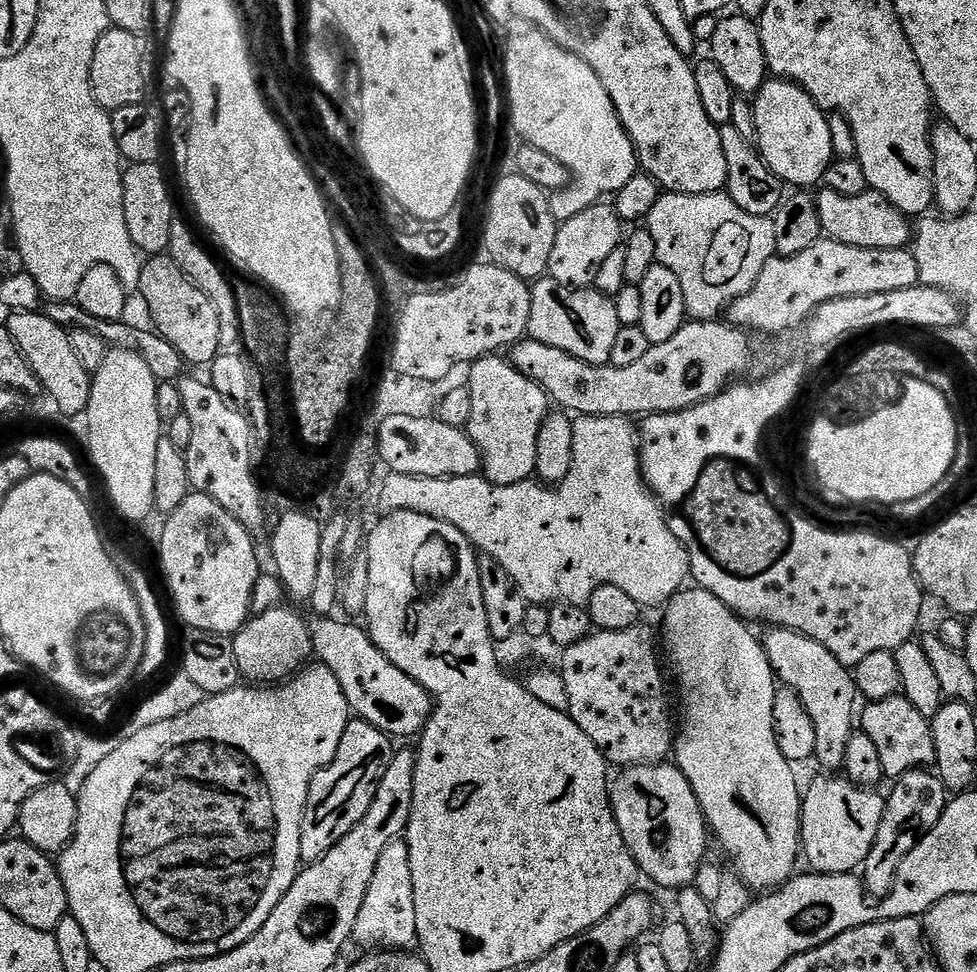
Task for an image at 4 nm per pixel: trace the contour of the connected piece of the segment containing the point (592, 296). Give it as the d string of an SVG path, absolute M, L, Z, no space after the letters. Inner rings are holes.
M541 278L531 285L530 322L527 335L531 339L566 350L587 364L607 364L610 350L622 327L616 301L603 296L592 286L566 286L551 278Z

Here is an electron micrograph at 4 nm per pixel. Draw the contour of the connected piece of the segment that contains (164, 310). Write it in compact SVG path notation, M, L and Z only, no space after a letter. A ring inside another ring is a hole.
M153 256L145 263L138 296L139 299L144 299L144 304L156 323L155 331L166 342L170 342L184 362L189 365L192 363L208 366L221 355L220 323L210 298L206 298L206 294L202 294L202 290L198 290L198 286L194 286L190 278L186 278L186 274L182 274L182 270L173 262L171 256Z

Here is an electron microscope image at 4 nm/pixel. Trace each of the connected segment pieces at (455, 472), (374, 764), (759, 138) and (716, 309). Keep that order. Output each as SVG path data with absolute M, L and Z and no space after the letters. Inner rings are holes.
M432 416L386 418L378 430L377 450L379 463L398 476L466 478L477 475L482 468L478 446L474 446L467 431L446 426L446 422Z
M359 718L349 719L346 730L342 734L342 742L338 742L338 754L334 754L329 764L310 782L310 794L300 827L300 858L305 865L321 860L343 836L350 834L354 826L358 826L358 822L362 822L362 818L366 818L366 810L370 810L374 802L378 782L382 780L382 775L386 772L393 751L391 737L382 730L370 726Z
M769 78L751 101L756 137L754 143L770 170L796 190L819 185L832 164L829 117L797 84L783 78Z
M664 194L661 195L660 201L654 206L654 210L646 221L648 233L654 238L659 263L674 270L674 274L678 274L678 282L682 282L684 311L694 320L717 319L729 305L739 300L741 296L745 296L752 289L754 282L758 282L758 274L762 274L762 270L768 265L769 260L776 255L774 219L772 218L751 216L743 212L741 208L734 207L727 209L728 216L720 216L717 220L712 216L688 217L688 208L693 208L696 212L704 212L712 202L714 202L712 196ZM715 224L716 240L714 244L708 244L707 238L700 236L700 231L708 232Z

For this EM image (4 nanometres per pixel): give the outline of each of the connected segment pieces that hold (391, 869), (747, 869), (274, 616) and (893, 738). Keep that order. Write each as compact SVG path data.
M407 839L392 840L390 846L382 850L382 858L378 858L374 866L374 878L370 878L370 890L366 890L362 910L358 910L358 922L354 922L352 940L360 944L376 944L372 946L379 946L384 950L408 950L417 943L416 919L414 918L414 878L410 878L410 854Z
M688 586L685 587L680 593L677 594L672 600L668 601L666 607L663 609L664 612L664 640L662 636L662 648L668 651L668 660L672 663L672 668L676 671L676 684L680 687L680 708L684 713L679 713L678 716L678 731L674 736L674 763L676 767L682 770L682 774L686 779L690 782L690 786L694 790L694 794L698 798L698 802L700 803L700 808L704 812L704 819L710 829L711 835L714 837L715 843L716 840L720 843L720 848L722 851L728 855L728 860L732 863L731 871L735 873L735 875L739 876L740 881L748 887L753 893L760 894L765 890L775 890L780 887L782 884L788 883L789 880L792 879L794 873L797 871L796 868L796 859L799 861L802 856L802 849L800 847L800 802L802 799L802 788L801 785L796 785L796 772L794 769L793 761L787 760L782 754L782 750L778 750L778 742L776 741L776 723L774 722L774 698L776 697L776 690L778 687L778 677L775 672L773 672L772 667L770 666L770 662L768 661L768 655L766 654L766 650L764 649L764 645L762 643L761 637L759 635L755 636L754 633L751 632L749 625L745 623L741 617L737 616L735 612L732 612L728 607L723 604L718 598L714 598L714 594L710 594L706 591L706 589L701 588L699 586Z
M271 608L253 615L244 627L235 633L232 649L238 670L245 681L256 686L276 686L297 675L309 663L313 655L309 623L300 620L296 613L287 608Z
M903 694L874 700L863 705L864 713L859 713L858 728L874 742L878 758L882 762L885 777L895 778L913 772L915 768L927 769L936 763L932 725L929 720L911 704Z

